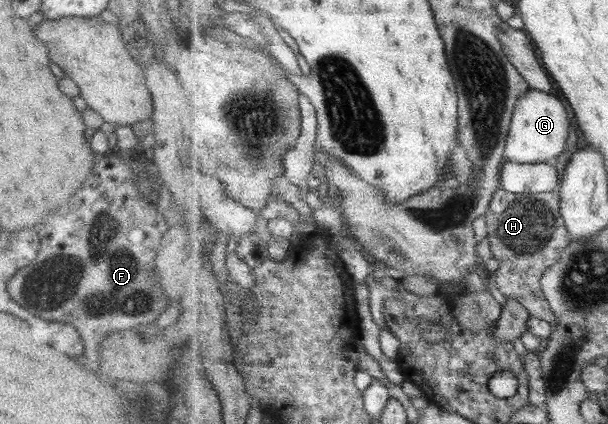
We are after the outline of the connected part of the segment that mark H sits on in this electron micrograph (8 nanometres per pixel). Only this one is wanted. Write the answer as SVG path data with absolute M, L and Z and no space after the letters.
M501 187L493 193L489 211L484 216L484 222L493 247L493 254L499 262L499 268L493 275L496 286L506 299L515 299L529 309L531 317L537 317L550 322L554 327L558 323L557 315L551 308L550 300L542 289L543 276L558 263L563 251L573 242L572 234L565 223L561 212L561 193L556 189L548 193L510 193Z

